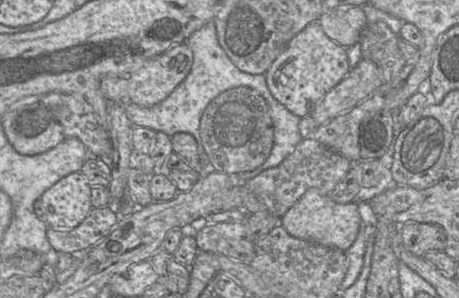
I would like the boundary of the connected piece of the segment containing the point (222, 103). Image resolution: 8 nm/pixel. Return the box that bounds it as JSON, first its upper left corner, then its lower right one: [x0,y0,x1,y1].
[200,87,274,175]

